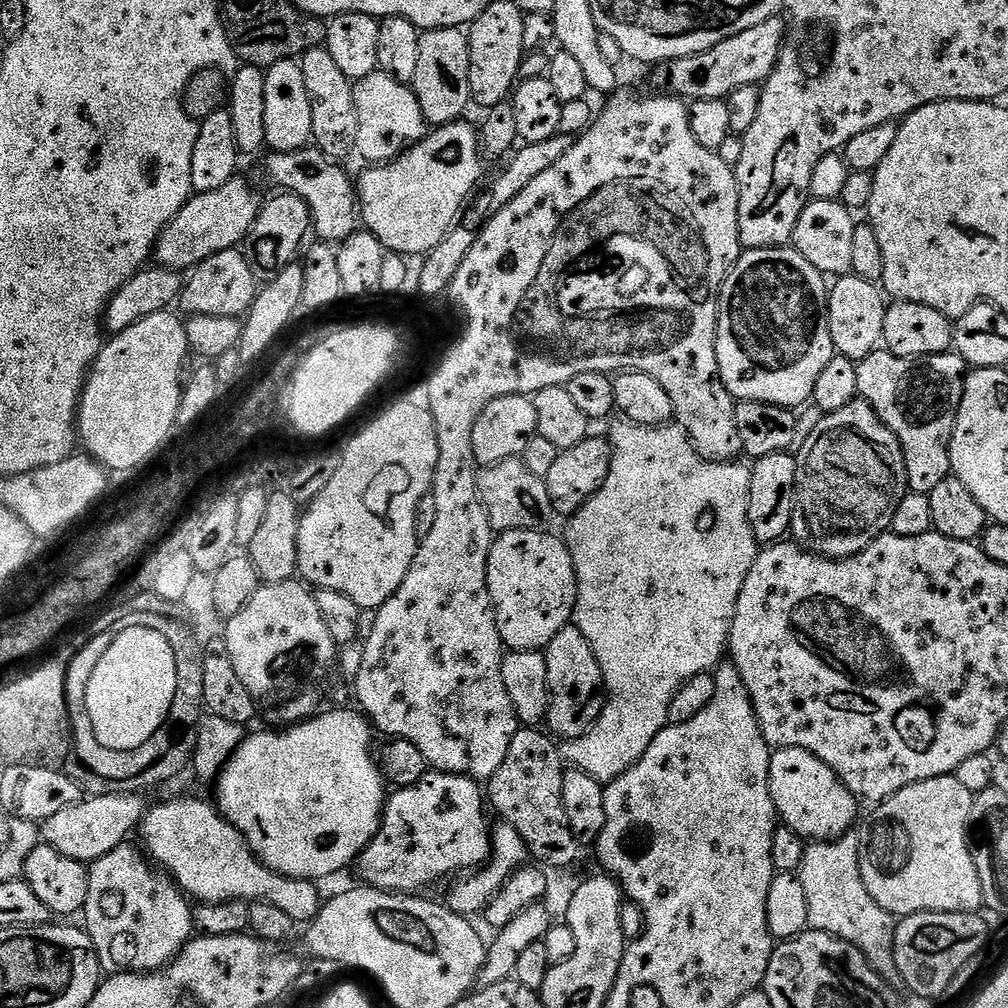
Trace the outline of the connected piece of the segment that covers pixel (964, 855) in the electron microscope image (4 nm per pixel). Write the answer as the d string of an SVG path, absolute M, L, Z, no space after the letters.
M956 775L939 776L938 778L930 778L922 782L914 782L910 786L906 786L902 790L898 790L898 794L894 794L888 800L881 800L875 805L876 808L868 816L868 821L864 825L861 823L858 828L860 838L860 869L862 870L862 878L866 882L866 890L870 890L870 898L874 898L874 902L878 906L882 906L882 910L891 912L893 917L903 918L913 916L919 912L975 912L979 913L984 908L984 895L982 894L982 882L978 882L978 870L974 866L974 858L972 857L972 845L968 838L968 819L970 818L970 810L974 794L970 790L962 787L962 782L958 782Z

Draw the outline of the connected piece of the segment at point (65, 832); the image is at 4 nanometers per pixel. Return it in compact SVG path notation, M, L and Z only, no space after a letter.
M113 790L113 792L106 793L105 796L92 796L89 800L88 797L81 799L79 804L66 806L66 810L58 810L58 814L54 814L49 820L43 821L43 843L51 844L54 850L66 854L66 858L74 858L85 862L102 858L106 854L110 854L110 850L114 850L119 844L125 843L131 832L135 833L139 829L144 819L144 813L150 807L149 801L146 802L143 798L145 798L143 795L135 792Z

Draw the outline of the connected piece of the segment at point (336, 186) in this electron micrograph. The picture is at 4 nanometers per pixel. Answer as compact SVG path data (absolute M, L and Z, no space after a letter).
M309 146L299 148L293 152L272 152L268 160L268 176L277 184L277 189L285 193L302 198L312 215L312 228L321 241L324 242L343 242L347 236L357 231L361 223L360 206L356 194L356 186L353 177L348 177L348 172L343 167L343 163L337 162L327 156L322 155L319 148Z

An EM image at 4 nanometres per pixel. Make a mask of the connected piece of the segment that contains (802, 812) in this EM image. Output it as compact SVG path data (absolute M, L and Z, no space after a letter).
M777 748L772 752L768 789L783 827L794 830L806 842L838 840L849 835L857 823L856 795L826 762L801 748Z

